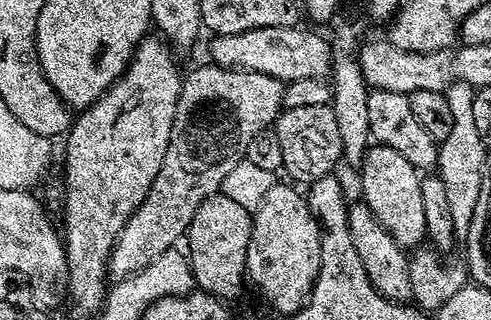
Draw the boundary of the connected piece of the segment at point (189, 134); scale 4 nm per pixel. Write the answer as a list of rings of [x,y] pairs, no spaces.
[[[214,63],[206,64],[197,66],[191,74],[183,77],[183,90],[179,92],[173,127],[169,131],[169,147],[165,147],[165,159],[161,159],[161,171],[157,171],[157,179],[153,179],[153,187],[149,187],[149,195],[115,241],[111,260],[107,262],[107,272],[112,278],[132,277],[167,249],[176,248],[191,226],[193,215],[197,215],[197,207],[222,190],[225,175],[229,175],[229,171],[246,158],[253,135],[262,129],[272,128],[283,109],[284,82],[245,69],[223,69]]]

